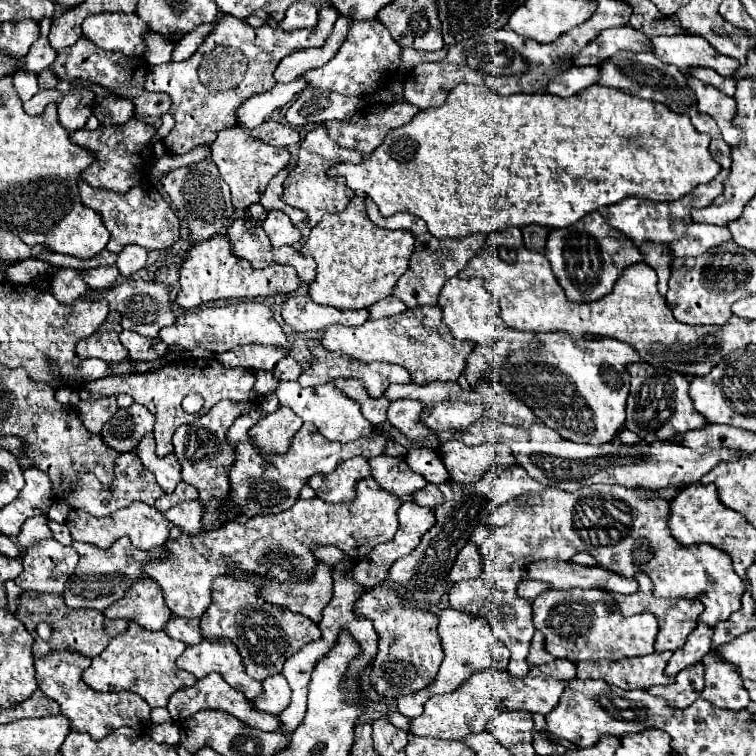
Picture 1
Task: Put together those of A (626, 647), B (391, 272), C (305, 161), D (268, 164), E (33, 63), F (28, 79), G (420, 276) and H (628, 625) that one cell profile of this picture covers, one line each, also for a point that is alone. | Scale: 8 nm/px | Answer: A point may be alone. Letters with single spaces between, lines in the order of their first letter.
A H
B
C
D
E
F
G

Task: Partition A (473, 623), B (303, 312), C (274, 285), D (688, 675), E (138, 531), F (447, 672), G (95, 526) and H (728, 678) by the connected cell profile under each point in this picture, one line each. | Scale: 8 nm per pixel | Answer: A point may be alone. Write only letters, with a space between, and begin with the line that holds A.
A F
B
C
D
E G
H

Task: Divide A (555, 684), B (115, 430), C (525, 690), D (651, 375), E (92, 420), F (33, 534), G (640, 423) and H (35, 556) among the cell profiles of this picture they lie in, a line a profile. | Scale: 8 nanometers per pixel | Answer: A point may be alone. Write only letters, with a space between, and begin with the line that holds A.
A C
B
D G
E
F
H

